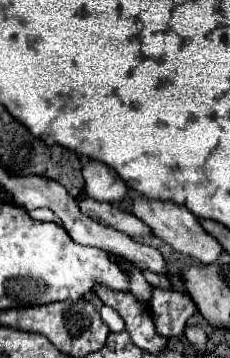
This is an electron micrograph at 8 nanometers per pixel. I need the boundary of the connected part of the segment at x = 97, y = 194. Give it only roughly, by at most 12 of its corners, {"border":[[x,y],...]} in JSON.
{"border":[[101,161],[83,167],[85,193],[119,203],[125,181]]}

